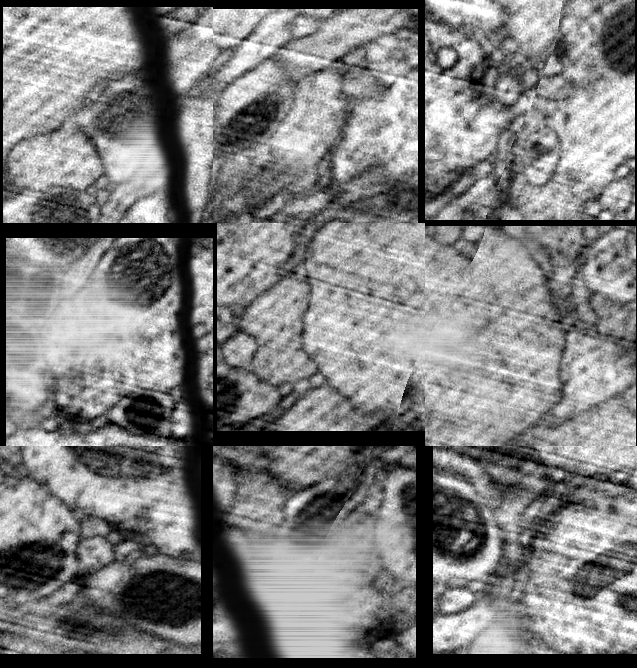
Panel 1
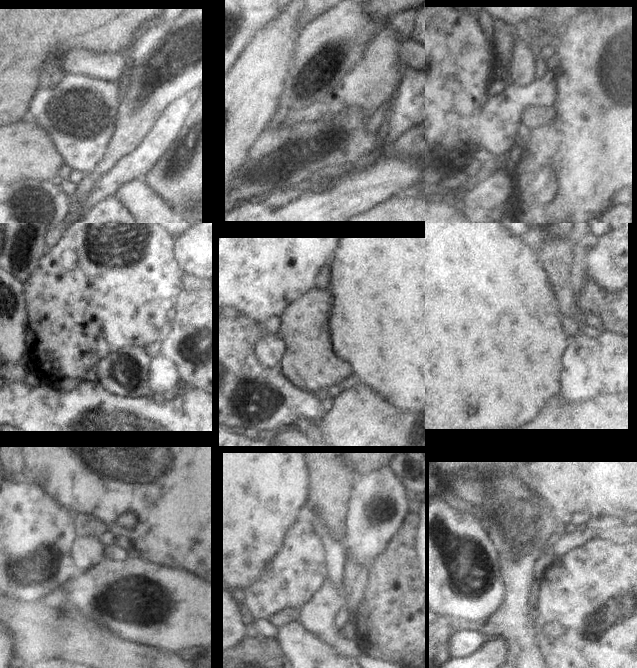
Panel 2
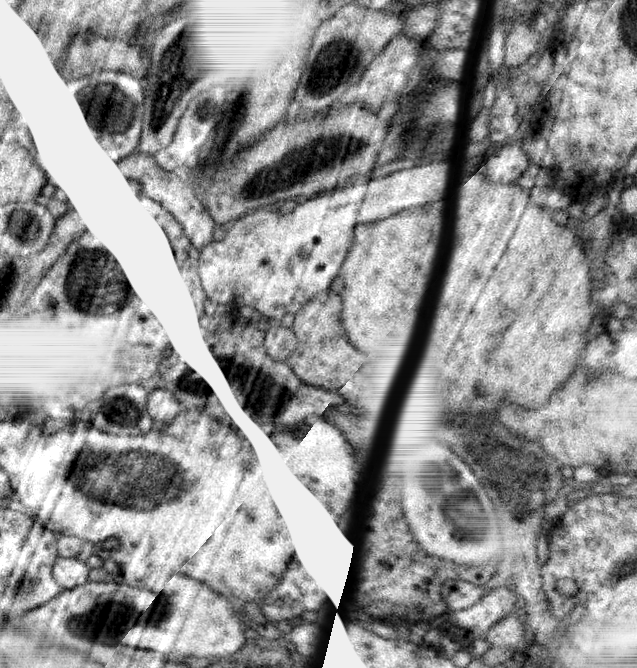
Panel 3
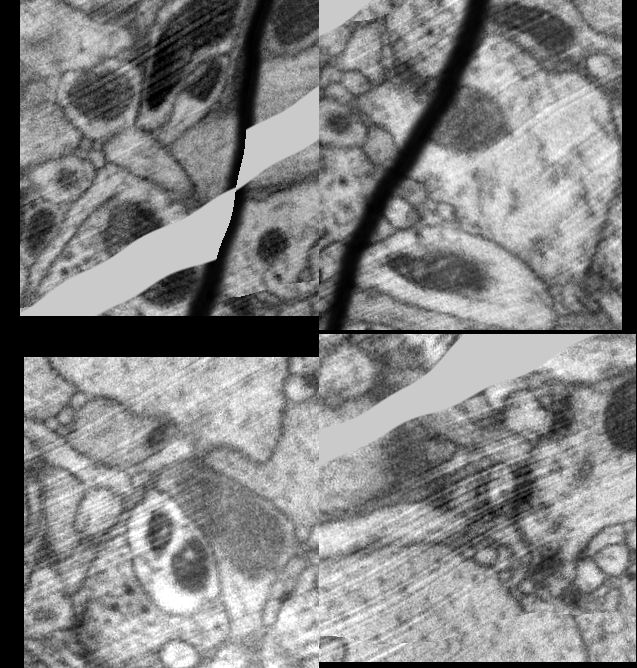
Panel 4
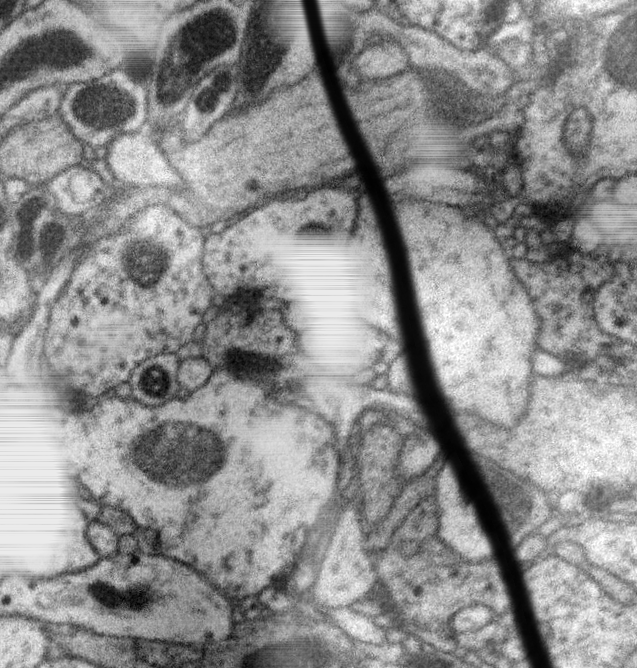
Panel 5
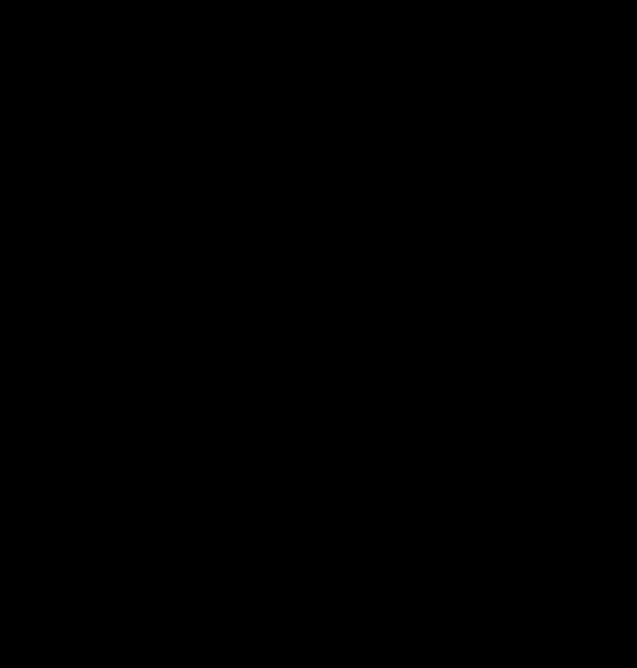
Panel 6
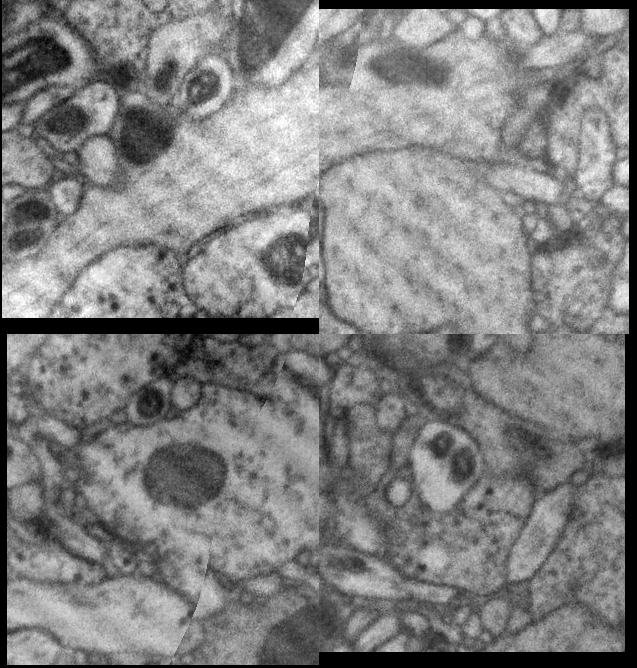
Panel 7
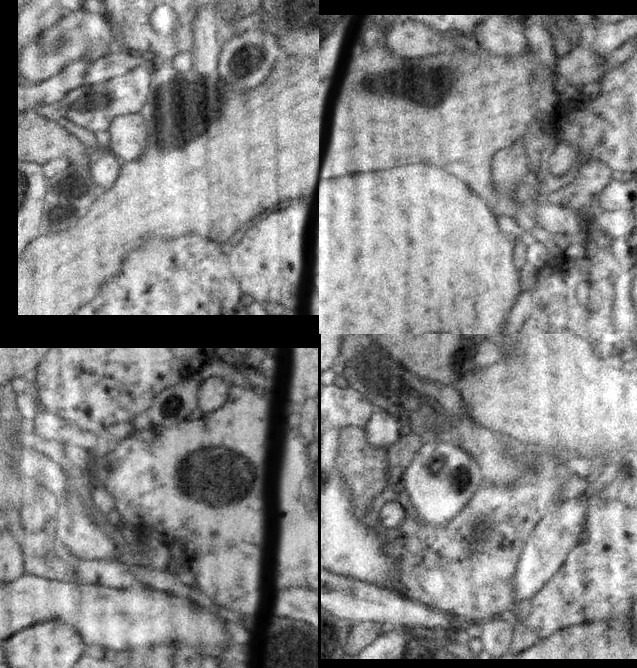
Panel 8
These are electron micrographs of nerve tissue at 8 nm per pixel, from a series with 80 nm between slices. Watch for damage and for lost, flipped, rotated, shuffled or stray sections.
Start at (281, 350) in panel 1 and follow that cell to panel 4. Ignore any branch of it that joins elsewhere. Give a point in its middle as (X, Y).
(32, 389)

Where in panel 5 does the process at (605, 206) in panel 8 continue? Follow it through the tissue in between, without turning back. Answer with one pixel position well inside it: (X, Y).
(634, 188)

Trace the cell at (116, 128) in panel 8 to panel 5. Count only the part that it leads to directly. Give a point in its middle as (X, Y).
(136, 161)

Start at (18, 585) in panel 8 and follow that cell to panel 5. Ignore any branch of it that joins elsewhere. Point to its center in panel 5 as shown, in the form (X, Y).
(141, 596)

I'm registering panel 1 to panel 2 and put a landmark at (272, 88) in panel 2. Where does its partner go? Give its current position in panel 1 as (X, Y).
(217, 125)

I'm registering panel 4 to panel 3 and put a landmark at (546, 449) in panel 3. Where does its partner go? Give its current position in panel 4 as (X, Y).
(275, 510)

